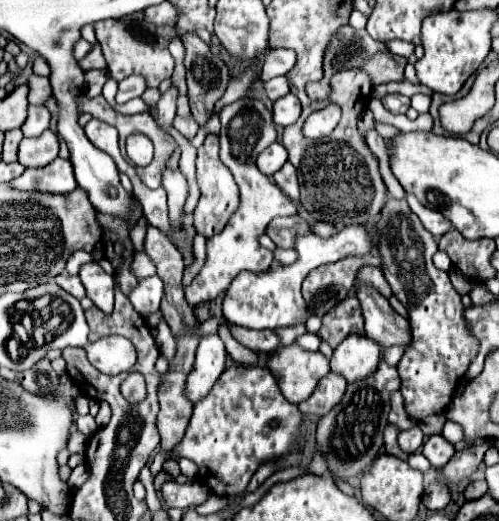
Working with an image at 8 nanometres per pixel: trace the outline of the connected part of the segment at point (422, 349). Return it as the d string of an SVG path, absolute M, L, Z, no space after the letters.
M387 198L381 210L381 220L377 222L377 230L381 232L379 250L383 258L383 274L391 284L393 294L409 310L411 320L413 342L407 346L397 364L405 412L411 420L423 422L433 414L445 412L453 400L467 366L477 354L477 340L465 330L461 296L451 286L449 274L437 270L431 260L437 252L435 236L421 226L407 202Z

